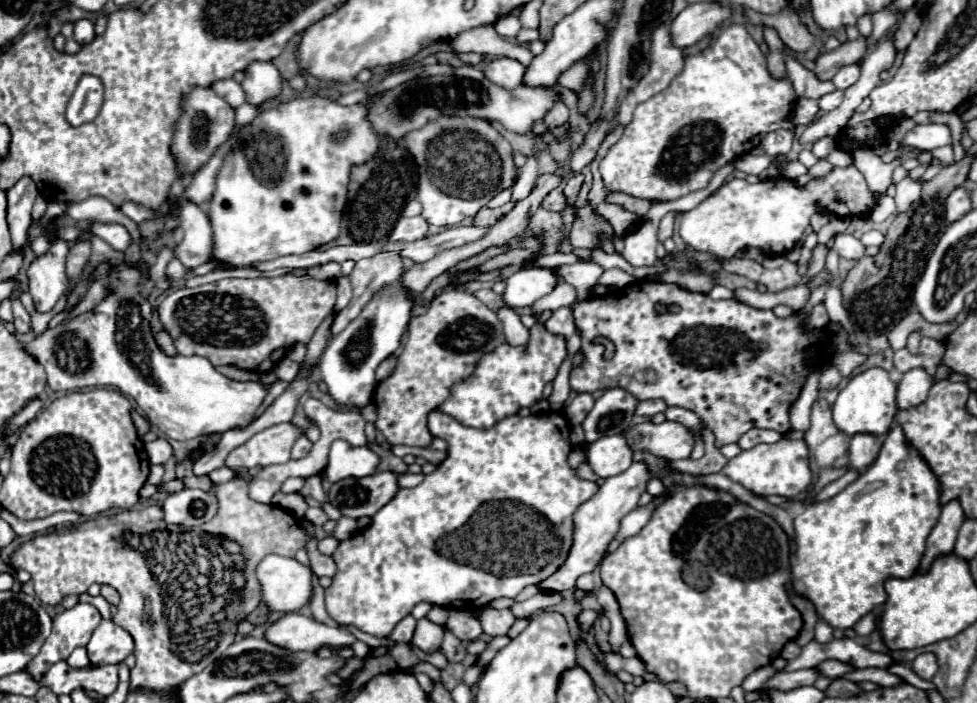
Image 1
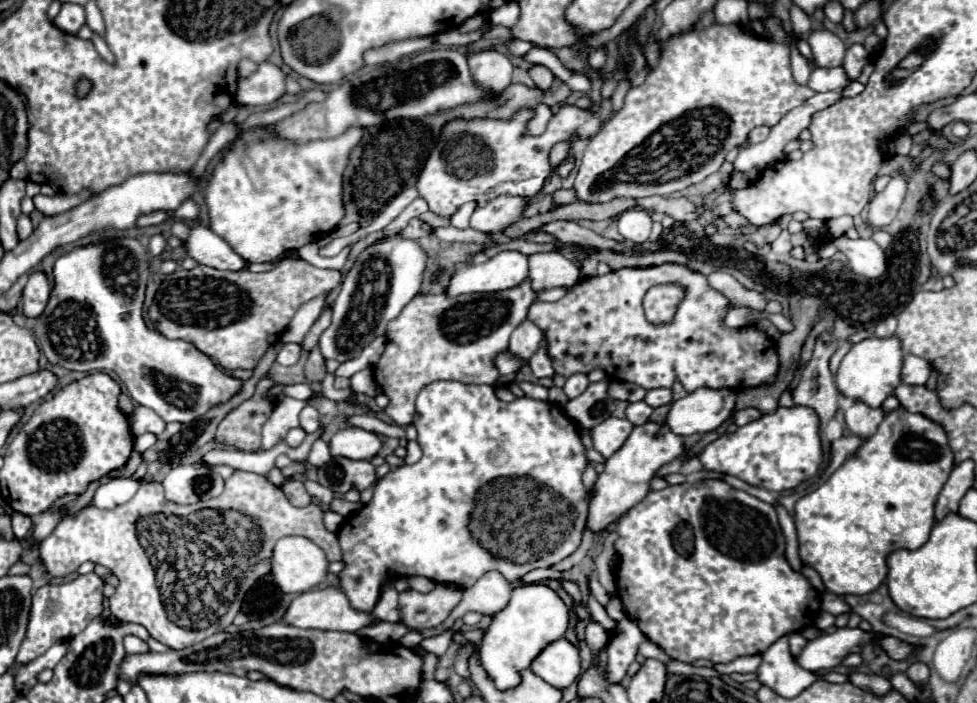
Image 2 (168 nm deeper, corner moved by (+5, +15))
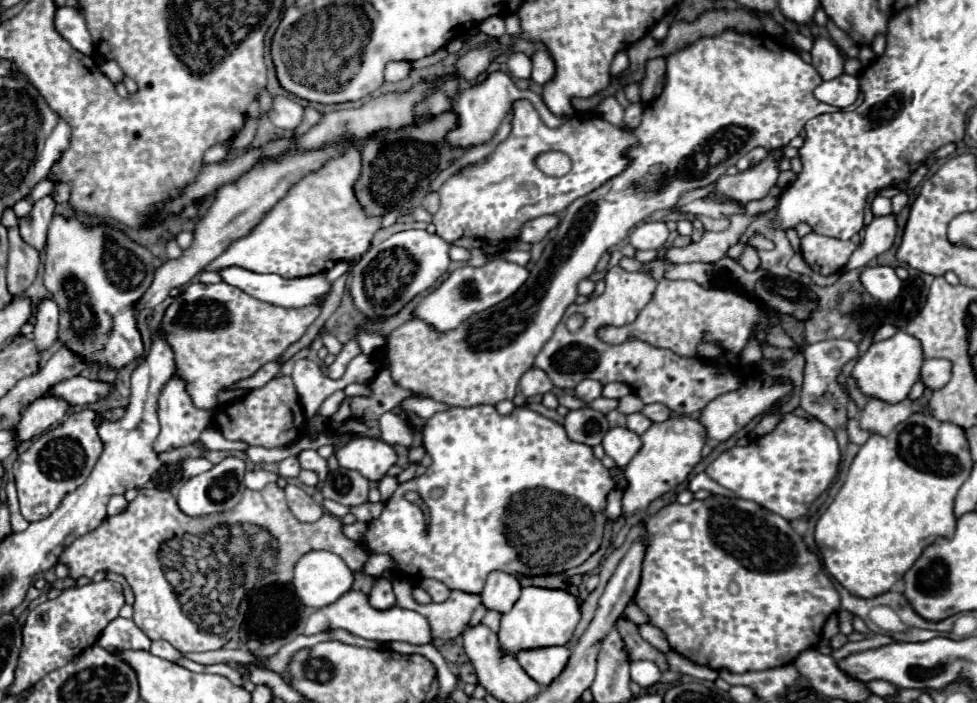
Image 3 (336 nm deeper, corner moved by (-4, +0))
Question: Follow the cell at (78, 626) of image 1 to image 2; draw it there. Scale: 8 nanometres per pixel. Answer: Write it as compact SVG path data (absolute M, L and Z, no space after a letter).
M93 572L85 574L85 576L77 576L75 580L71 580L67 584L39 588L33 594L27 636L17 654L17 664L25 664L25 662L39 658L57 640L69 640L71 636L77 636L93 618L97 618L103 612L101 600L103 600L103 580Z

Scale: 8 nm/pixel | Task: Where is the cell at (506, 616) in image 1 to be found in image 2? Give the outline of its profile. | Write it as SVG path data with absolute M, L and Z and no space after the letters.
M487 572L469 590L463 592L461 602L455 606L455 610L449 614L449 618L443 622L441 628L425 632L409 632L407 636L401 638L401 644L405 648L415 648L423 638L443 634L445 630L449 630L449 626L453 626L453 622L467 612L493 616L495 612L501 612L507 606L507 600L511 600L511 590L513 586L499 572Z

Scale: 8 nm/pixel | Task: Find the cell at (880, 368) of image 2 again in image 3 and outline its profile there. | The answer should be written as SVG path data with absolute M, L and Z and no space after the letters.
M896 331L890 339L872 343L866 353L862 353L854 365L854 379L858 381L858 387L864 395L888 401L888 403L900 403L908 397L912 385L920 379L920 367L924 363L920 341L906 331Z

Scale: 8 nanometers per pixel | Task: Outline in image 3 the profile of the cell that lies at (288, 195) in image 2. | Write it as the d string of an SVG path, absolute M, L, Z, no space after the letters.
M346 149L338 159L298 181L288 195L266 213L252 233L234 241L220 257L208 263L208 271L220 267L244 267L254 273L276 273L284 279L298 279L332 269L338 261L360 259L372 243L382 217L368 217L354 195L354 183L360 175L360 151Z

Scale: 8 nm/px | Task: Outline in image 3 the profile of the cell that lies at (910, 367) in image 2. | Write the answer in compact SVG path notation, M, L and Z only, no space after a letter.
M926 359L922 365L922 375L920 379L924 381L926 387L930 389L940 389L944 387L952 377L952 361L948 359Z

